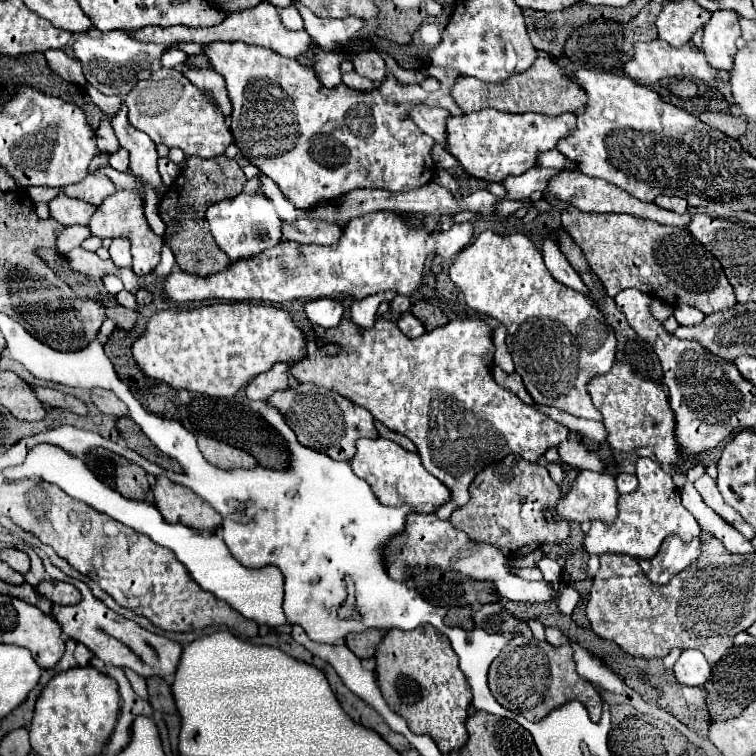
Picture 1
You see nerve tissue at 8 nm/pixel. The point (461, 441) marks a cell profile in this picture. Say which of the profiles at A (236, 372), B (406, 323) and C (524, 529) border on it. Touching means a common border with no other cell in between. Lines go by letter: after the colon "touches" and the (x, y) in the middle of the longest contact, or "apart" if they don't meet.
A: touches (300, 359)
B: touches (406, 334)
C: touches (483, 469)

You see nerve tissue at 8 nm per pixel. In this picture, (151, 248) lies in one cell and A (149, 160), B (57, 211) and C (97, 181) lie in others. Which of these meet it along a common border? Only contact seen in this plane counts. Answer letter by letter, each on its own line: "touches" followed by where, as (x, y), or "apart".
A: touches (131, 190)
B: touches (91, 215)
C: touches (105, 198)

